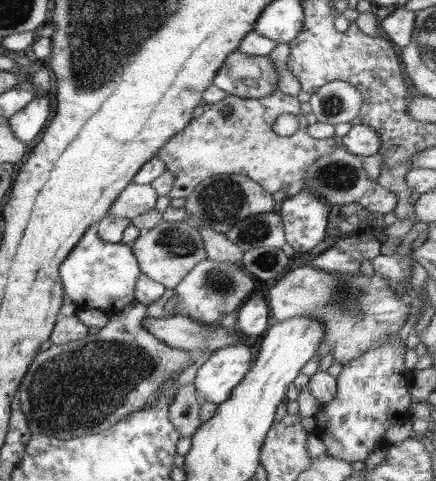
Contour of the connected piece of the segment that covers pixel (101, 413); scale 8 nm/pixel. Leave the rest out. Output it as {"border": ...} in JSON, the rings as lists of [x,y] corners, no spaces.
{"border":[[[134,300],[117,314],[109,314],[108,323],[97,334],[89,333],[79,340],[60,345],[51,344],[35,356],[16,392],[32,434],[69,440],[106,431],[119,422],[119,419],[151,405],[157,397],[157,389],[161,391],[161,385],[169,374],[185,370],[196,361],[197,354],[194,352],[187,353],[171,348],[143,329],[142,320],[146,313],[147,306]]]}

